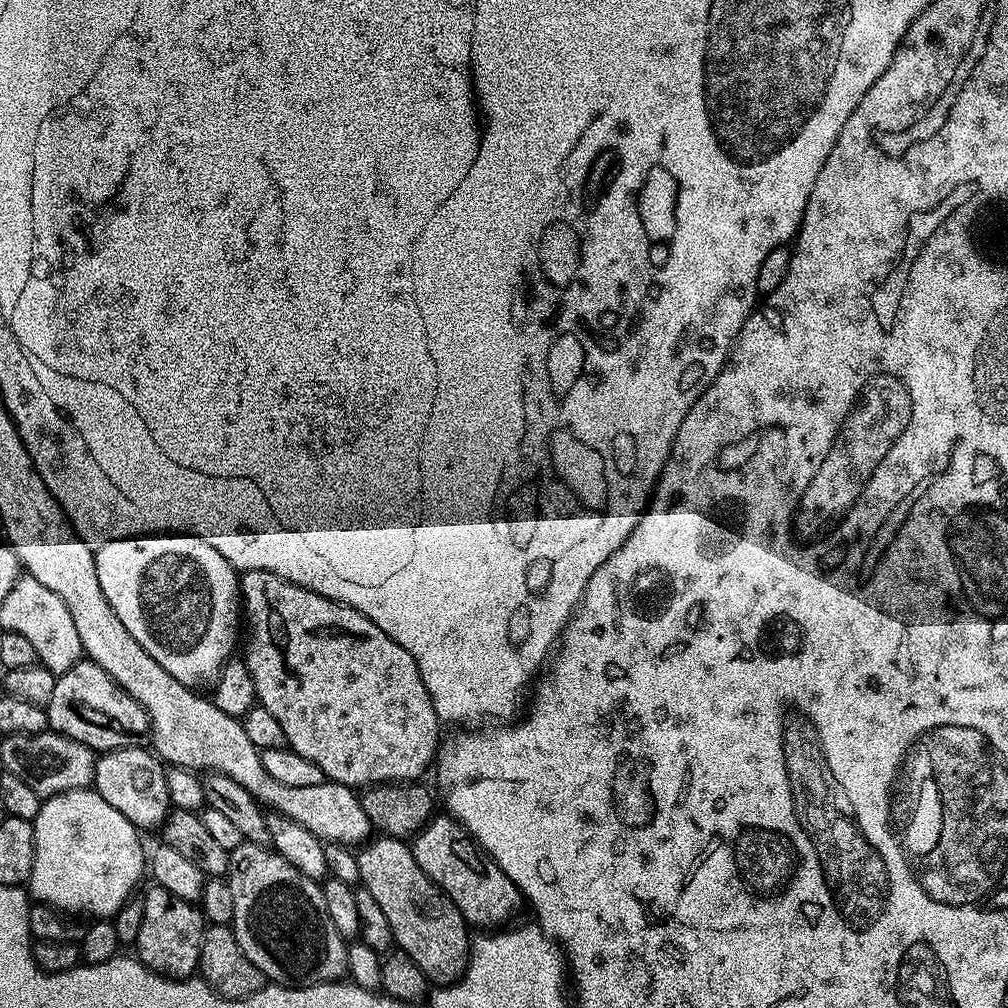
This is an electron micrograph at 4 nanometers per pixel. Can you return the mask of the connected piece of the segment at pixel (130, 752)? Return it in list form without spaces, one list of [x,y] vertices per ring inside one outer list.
[[[144,746],[103,753],[96,761],[94,790],[106,798],[106,802],[110,802],[110,806],[114,806],[114,810],[118,810],[118,814],[127,818],[137,830],[159,829],[170,811],[165,765],[159,756]]]

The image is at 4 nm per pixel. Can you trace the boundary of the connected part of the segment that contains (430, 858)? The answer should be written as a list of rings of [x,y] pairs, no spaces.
[[[433,815],[425,827],[416,833],[410,847],[418,866],[422,866],[424,873],[452,899],[473,929],[499,929],[511,921],[508,919],[522,905],[521,894],[514,882],[510,882],[508,875],[472,839],[468,829],[452,816]]]

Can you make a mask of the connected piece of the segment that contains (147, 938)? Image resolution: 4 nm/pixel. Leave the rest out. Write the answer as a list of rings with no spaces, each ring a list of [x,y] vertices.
[[[149,888],[142,896],[142,927],[134,945],[135,955],[151,972],[173,978],[191,977],[200,966],[200,947],[206,927],[204,914],[193,901],[178,898],[178,894],[170,894],[170,890]]]

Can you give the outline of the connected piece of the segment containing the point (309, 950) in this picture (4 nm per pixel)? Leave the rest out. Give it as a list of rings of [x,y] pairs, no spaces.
[[[242,843],[228,853],[228,875],[231,897],[234,898],[234,916],[230,925],[242,946],[242,954],[262,970],[265,981],[290,988],[305,988],[311,984],[331,984],[347,973],[348,944],[334,930],[330,914],[326,914],[324,889],[319,883],[286,862],[271,847],[263,844]]]

